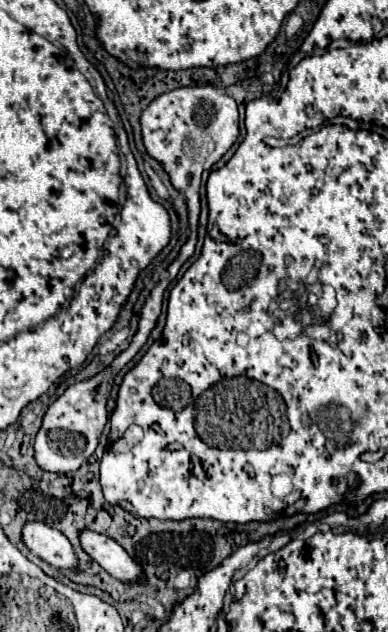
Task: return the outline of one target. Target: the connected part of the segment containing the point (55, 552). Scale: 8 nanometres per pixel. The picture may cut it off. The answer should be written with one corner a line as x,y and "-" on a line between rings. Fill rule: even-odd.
32,521
24,525
22,539
34,555
42,557
50,565
58,569
78,571
78,557
72,549
72,543
58,529
40,521

